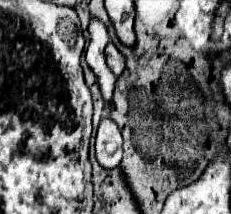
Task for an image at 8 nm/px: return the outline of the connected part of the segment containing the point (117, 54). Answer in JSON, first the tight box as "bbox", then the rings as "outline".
{"bbox":[106,42,124,76],"outline":[[[112,42],[106,46],[106,64],[116,76],[122,74],[122,70],[124,70],[124,56]]]}

